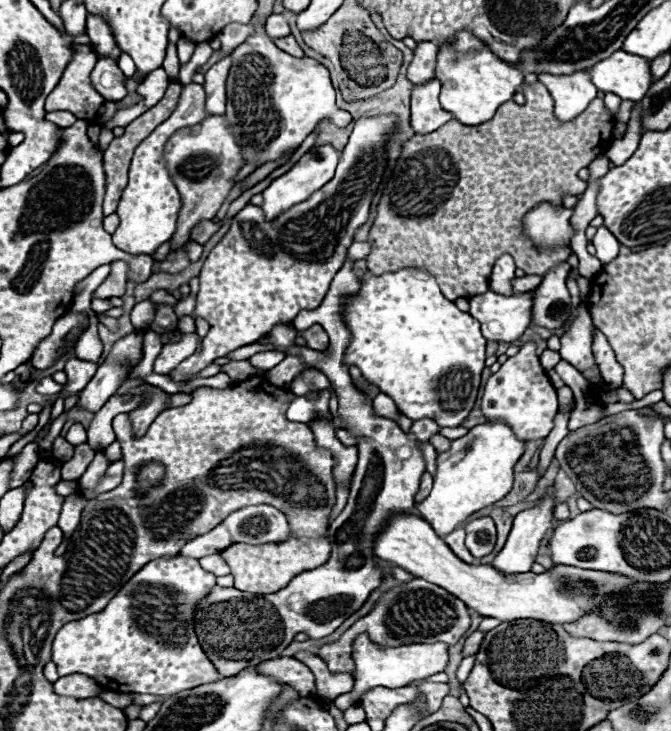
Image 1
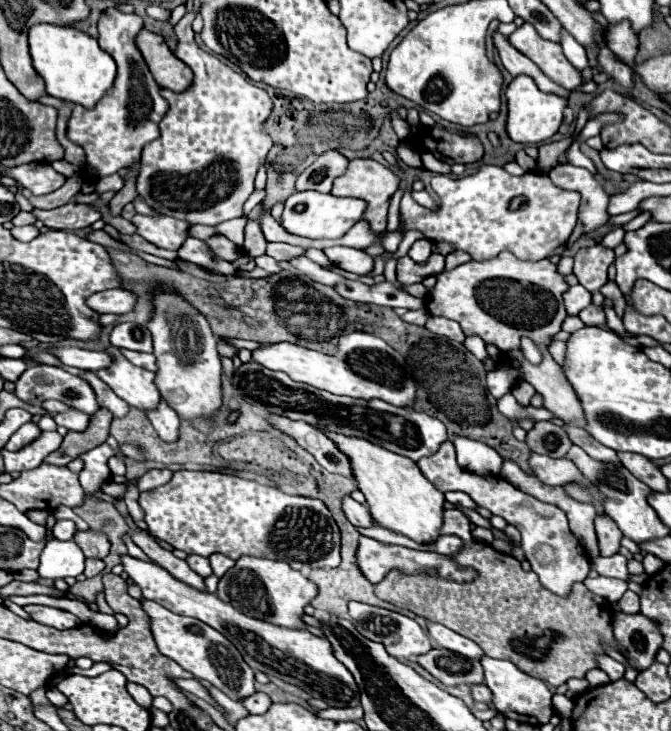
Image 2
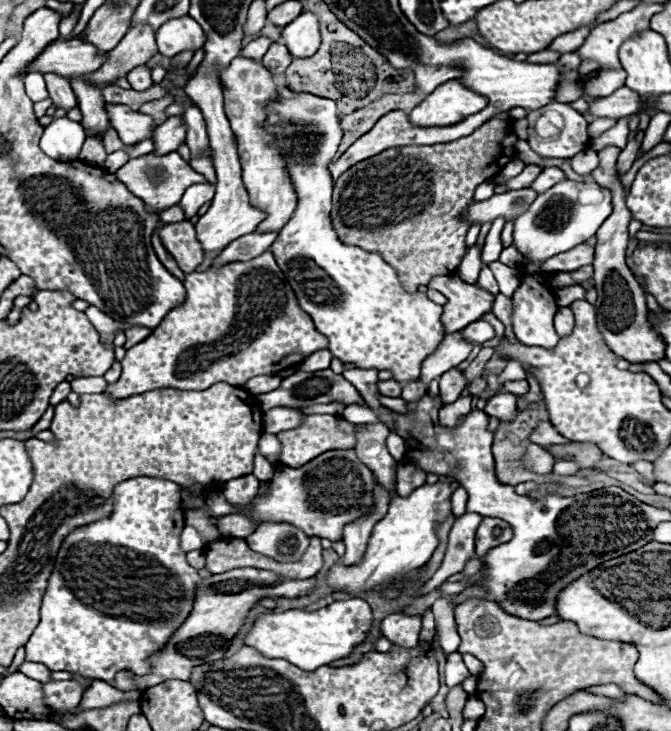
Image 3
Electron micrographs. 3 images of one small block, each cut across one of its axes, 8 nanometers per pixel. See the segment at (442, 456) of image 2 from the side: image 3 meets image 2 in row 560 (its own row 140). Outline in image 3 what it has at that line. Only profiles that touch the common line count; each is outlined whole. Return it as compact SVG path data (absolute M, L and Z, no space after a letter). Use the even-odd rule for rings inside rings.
M552 102L552 104L548 104L548 106L540 108L540 110L532 110L532 112L528 112L528 124L530 124L530 128L528 128L528 144L540 156L546 156L546 158L570 158L570 156L574 156L574 154L588 148L588 140L590 140L588 122L570 104ZM548 110L556 110L564 118L564 128L552 138L540 138L534 132L534 124Z

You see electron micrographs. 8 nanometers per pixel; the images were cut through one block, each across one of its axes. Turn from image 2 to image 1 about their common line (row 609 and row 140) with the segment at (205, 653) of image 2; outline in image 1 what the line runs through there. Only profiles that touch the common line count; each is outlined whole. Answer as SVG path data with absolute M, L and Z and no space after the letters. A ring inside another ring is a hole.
M196 82L184 84L178 104L174 112L170 114L170 118L166 118L160 126L156 126L156 130L152 130L152 134L148 134L148 138L144 138L144 142L138 144L132 164L130 164L130 180L122 192L122 198L116 210L120 216L120 224L116 232L112 234L112 242L120 250L128 254L150 254L152 256L164 242L168 242L170 234L174 234L178 212L182 208L182 200L162 162L162 150L164 150L164 142L176 130L180 130L182 126L192 126L200 122L202 118L210 116L204 112L204 100L206 100L204 88L200 84Z

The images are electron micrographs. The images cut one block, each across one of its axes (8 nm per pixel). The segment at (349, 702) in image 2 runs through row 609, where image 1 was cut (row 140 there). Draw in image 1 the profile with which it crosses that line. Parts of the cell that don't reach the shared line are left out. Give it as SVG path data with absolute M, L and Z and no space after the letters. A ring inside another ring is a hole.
M208 116L190 128L178 130L166 142L162 158L164 158L164 164L168 166L172 182L176 184L182 196L182 210L178 214L176 232L170 238L170 252L168 252L170 256L170 254L176 254L178 248L190 240L190 232L198 222L210 220L216 216L220 204L228 198L230 190L234 188L230 178L236 176L238 170L244 166L244 158L240 156L240 146L236 144L224 116Z

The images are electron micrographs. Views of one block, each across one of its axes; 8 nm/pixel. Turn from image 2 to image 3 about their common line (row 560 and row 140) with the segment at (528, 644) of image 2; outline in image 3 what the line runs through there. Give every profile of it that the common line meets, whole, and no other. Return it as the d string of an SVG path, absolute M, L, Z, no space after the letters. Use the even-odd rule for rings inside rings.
M494 116L476 134L460 138L458 142L436 146L392 146L380 154L358 162L346 170L334 184L332 194L332 224L338 238L344 244L356 244L364 250L380 252L390 266L396 268L400 282L408 292L416 292L416 286L426 286L436 276L452 276L466 254L468 222L460 220L460 212L466 210L474 198L474 190L500 174L500 170L516 160L518 136L512 122L504 116Z

